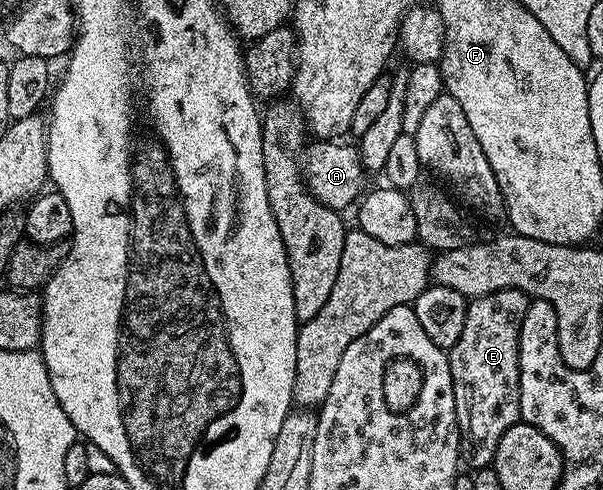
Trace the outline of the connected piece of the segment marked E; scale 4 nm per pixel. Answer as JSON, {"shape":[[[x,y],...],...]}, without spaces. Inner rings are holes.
{"shape":[[[508,288],[469,300],[459,342],[448,349],[455,390],[455,418],[461,435],[460,463],[476,470],[492,465],[499,438],[521,420],[519,406],[519,334],[530,297]]]}

